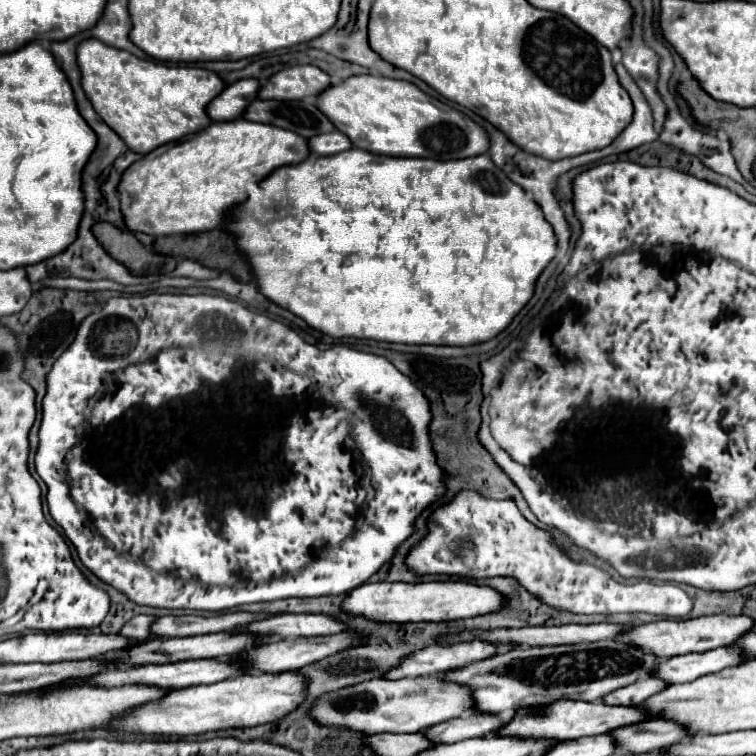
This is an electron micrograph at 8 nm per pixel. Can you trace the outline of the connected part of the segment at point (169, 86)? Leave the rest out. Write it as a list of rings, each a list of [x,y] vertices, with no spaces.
[[[95,38],[79,44],[77,62],[83,90],[95,106],[95,112],[139,154],[149,154],[167,142],[207,128],[213,122],[207,106],[225,88],[225,82],[215,72],[141,60],[127,50],[107,46]]]

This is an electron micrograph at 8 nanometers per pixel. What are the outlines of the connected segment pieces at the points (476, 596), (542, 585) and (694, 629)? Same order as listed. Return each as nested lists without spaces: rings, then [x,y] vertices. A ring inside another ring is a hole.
[[[379,582],[363,584],[343,600],[343,608],[351,614],[363,614],[379,622],[441,622],[459,620],[499,612],[505,608],[505,596],[489,586],[469,582]]]
[[[459,492],[457,498],[443,508],[437,508],[429,518],[429,534],[409,552],[405,564],[417,574],[447,574],[467,578],[487,576],[515,576],[529,592],[539,596],[545,604],[575,614],[619,614],[619,612],[649,612],[671,618],[683,618],[691,612],[691,598],[675,584],[655,584],[651,580],[639,580],[635,584],[621,584],[609,576],[609,572],[589,564],[575,562],[569,558],[551,538],[547,530],[537,528],[521,516],[515,502],[511,500],[487,500],[475,492]]]
[[[715,614],[715,616],[699,616],[689,620],[661,620],[651,622],[643,626],[635,626],[625,636],[635,642],[635,646],[643,646],[645,650],[651,650],[653,654],[659,654],[659,658],[671,658],[679,654],[689,652],[707,652],[713,648],[729,646],[743,638],[747,632],[751,632],[755,620],[749,616],[729,616],[729,614]]]

